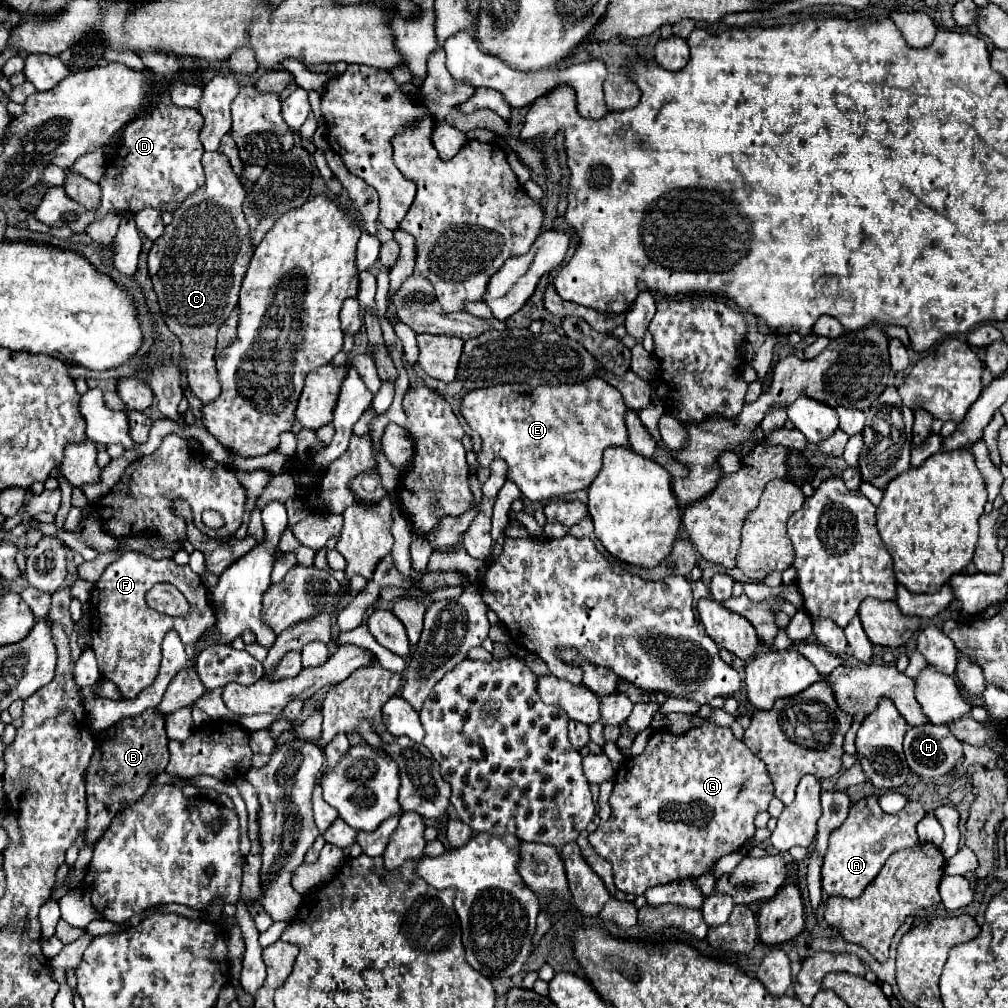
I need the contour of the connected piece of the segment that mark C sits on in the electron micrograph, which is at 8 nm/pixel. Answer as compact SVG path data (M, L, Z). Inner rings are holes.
M204 152L202 164L206 182L182 202L172 222L166 226L164 236L152 244L148 252L148 274L164 322L182 342L188 386L200 402L206 404L220 394L214 362L216 332L220 324L226 322L232 308L238 306L238 292L254 250L250 228L242 212L246 192L228 158L220 152Z

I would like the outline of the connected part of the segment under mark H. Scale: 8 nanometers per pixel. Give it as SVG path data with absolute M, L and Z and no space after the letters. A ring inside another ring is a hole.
M934 724L908 728L904 736L904 756L910 770L924 778L948 774L962 758L962 742L950 730Z

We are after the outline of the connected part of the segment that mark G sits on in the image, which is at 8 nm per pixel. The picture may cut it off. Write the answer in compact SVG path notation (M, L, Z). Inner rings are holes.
M706 722L682 736L674 736L664 727L650 736L648 746L640 756L624 760L622 780L614 780L610 796L612 816L590 834L590 844L614 866L616 888L620 892L642 896L652 886L690 878L690 874L702 876L712 862L740 850L754 836L756 814L764 812L772 798L772 780L766 764L750 754L744 742L734 738L730 728Z

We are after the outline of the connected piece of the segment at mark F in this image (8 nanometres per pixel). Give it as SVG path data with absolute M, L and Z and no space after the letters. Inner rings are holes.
M132 550L106 566L100 580L92 588L90 608L92 650L98 658L102 680L114 682L122 698L136 698L156 680L166 632L176 630L182 642L187 644L197 640L216 620L208 600L208 590L202 584L202 578L194 574L190 566L178 566L174 560L152 560L150 556ZM158 582L168 582L186 596L190 604L186 616L166 616L146 604L148 590Z

